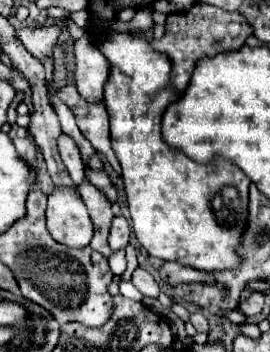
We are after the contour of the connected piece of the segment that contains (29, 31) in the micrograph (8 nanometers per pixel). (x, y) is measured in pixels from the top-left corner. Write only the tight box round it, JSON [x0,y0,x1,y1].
[16,22,64,58]

